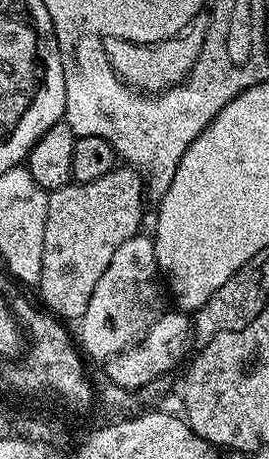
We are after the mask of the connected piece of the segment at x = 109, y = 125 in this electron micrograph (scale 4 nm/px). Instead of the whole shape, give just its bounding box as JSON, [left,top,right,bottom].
[62,42,250,198]

